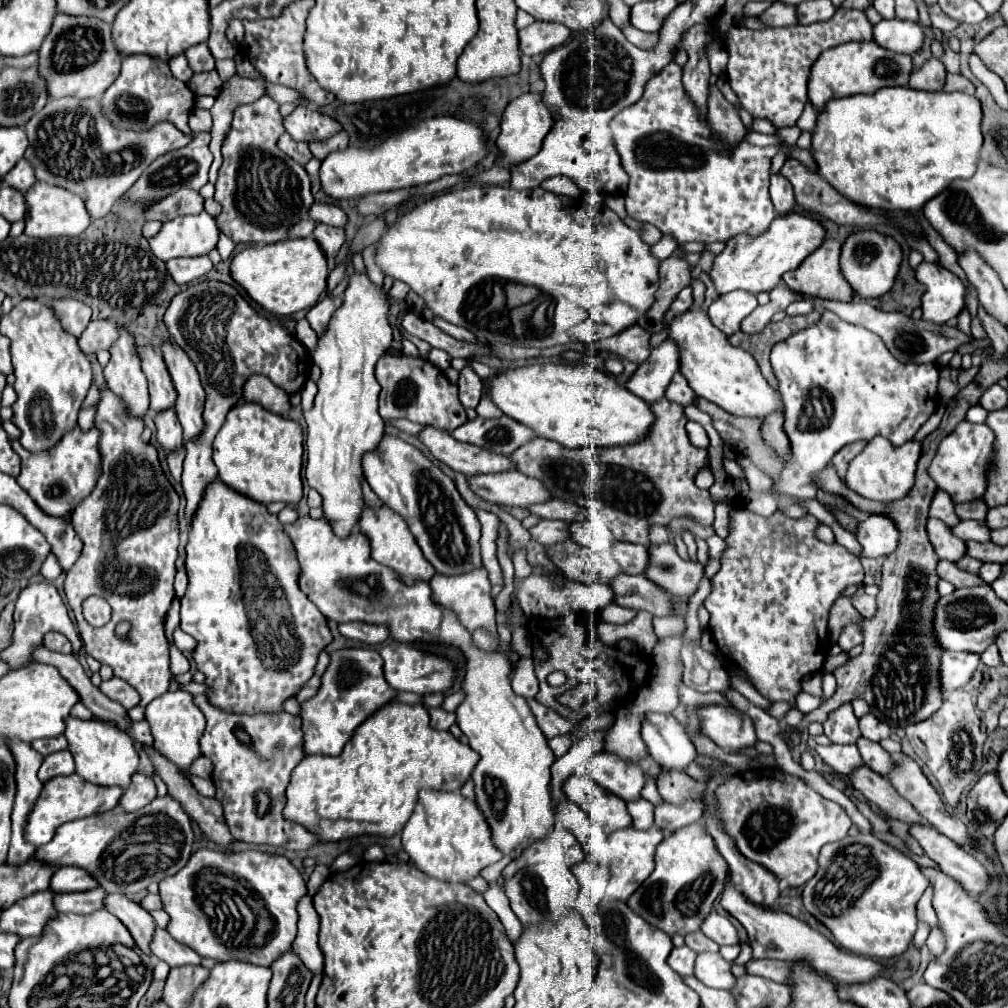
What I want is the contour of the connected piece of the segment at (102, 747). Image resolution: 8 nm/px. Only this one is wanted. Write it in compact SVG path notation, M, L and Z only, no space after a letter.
M68 716L64 736L68 740L68 750L72 752L72 758L76 762L76 774L80 774L84 780L100 786L122 788L130 784L130 776L138 770L138 752L134 748L132 738L126 732L102 720L80 720Z

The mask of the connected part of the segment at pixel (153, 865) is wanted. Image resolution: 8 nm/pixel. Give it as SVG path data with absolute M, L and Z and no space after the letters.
M164 796L138 812L124 812L116 806L90 818L66 822L56 830L52 842L38 848L34 856L46 864L56 862L56 866L84 868L106 892L132 896L146 890L150 882L160 882L176 874L190 858L192 840L188 814L172 796Z

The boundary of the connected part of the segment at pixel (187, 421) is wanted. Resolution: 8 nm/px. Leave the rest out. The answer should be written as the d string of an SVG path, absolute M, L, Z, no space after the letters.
M166 342L162 346L162 354L168 366L168 372L172 376L172 384L176 388L176 404L174 410L178 414L178 420L182 424L184 432L184 444L190 440L196 440L204 430L204 388L200 384L200 376L190 362L190 358L182 352L182 348L176 348L176 344Z

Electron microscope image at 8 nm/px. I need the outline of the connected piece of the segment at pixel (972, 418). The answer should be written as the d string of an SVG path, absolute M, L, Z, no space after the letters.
M976 404L976 406L972 406L972 408L968 410L966 420L974 424L982 424L985 423L986 416L988 416L988 412L986 412L986 410L984 410L980 404Z

